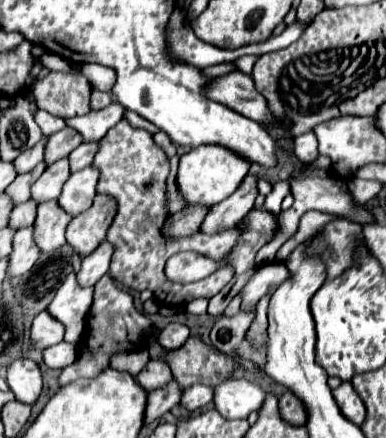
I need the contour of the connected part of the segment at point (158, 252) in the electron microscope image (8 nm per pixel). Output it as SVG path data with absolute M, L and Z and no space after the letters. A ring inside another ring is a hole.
M122 119L100 139L100 151L96 153L92 165L100 169L98 193L112 195L118 201L118 213L106 237L114 245L110 273L116 281L134 291L152 291L154 301L160 307L186 307L192 299L198 297L212 299L230 283L230 279L234 277L234 269L230 265L222 265L206 279L186 285L174 283L164 275L166 261L180 251L196 251L214 261L226 259L238 237L244 233L244 225L238 223L214 235L194 233L190 237L164 237L162 227L170 219L166 207L166 179L170 173L170 161L166 153L154 143L148 131L136 129L126 119Z

